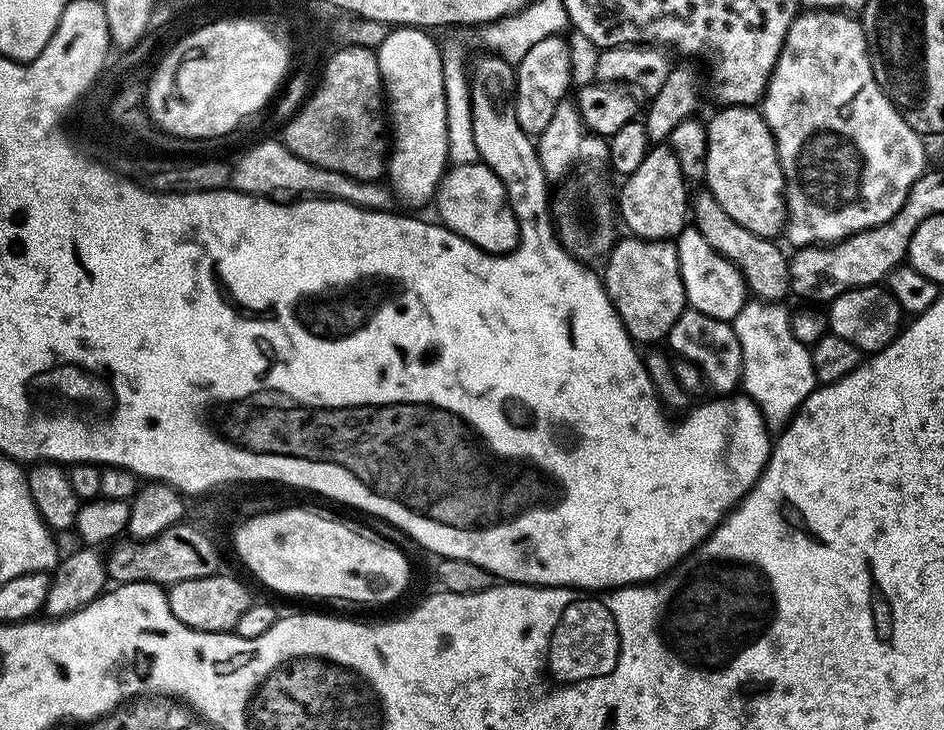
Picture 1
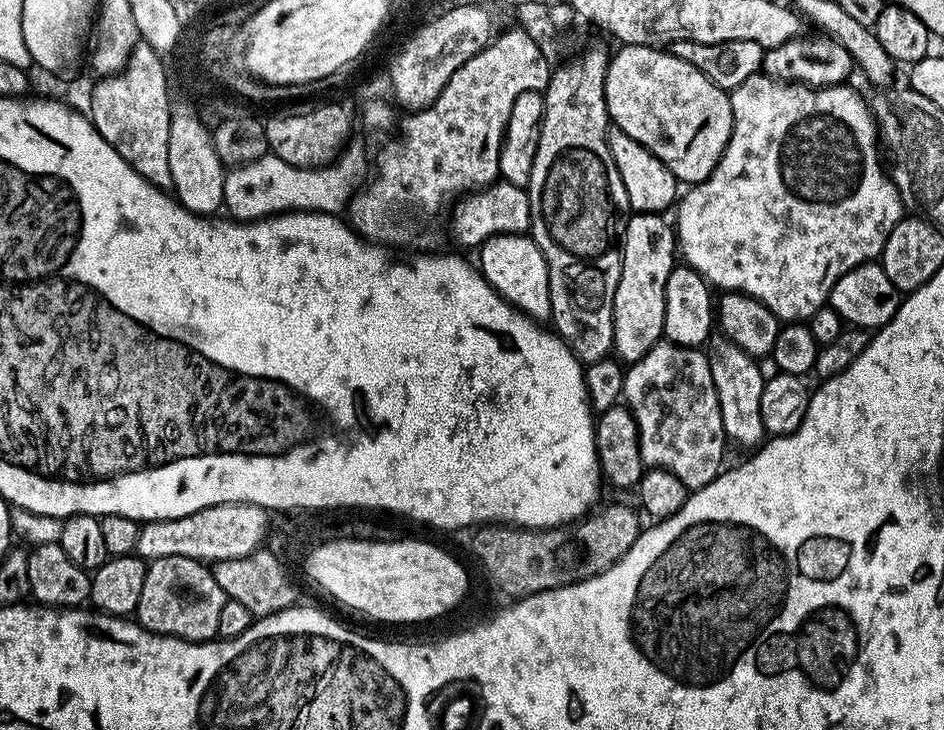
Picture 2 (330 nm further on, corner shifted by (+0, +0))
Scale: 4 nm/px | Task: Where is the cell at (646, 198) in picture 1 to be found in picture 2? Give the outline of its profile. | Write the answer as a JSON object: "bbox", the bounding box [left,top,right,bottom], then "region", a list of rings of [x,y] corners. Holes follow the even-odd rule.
{"bbox":[612,212,678,365],"region":[[[654,212],[629,215],[620,253],[618,290],[614,290],[614,334],[612,347],[615,359],[625,365],[638,362],[664,336],[666,318],[666,282],[678,264],[678,245],[671,223]]]}

